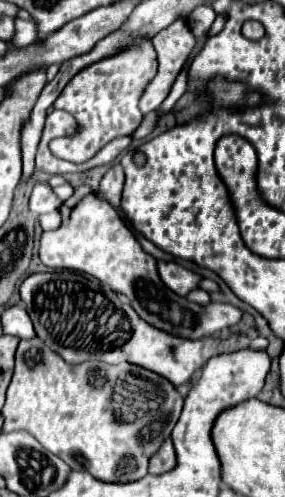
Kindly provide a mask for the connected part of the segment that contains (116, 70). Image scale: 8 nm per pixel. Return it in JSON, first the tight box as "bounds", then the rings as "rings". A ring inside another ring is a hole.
{"bounds":[50,39,156,163],"rings":[[[144,39],[140,47],[132,43],[128,51],[120,51],[120,55],[110,55],[108,59],[100,59],[88,65],[80,75],[74,75],[70,83],[64,87],[60,97],[54,101],[54,109],[64,109],[76,119],[76,133],[68,137],[56,137],[50,141],[51,152],[72,163],[84,163],[92,155],[98,153],[108,141],[130,135],[142,121],[142,113],[138,109],[140,95],[144,87],[156,75],[156,51],[150,39]]]}

